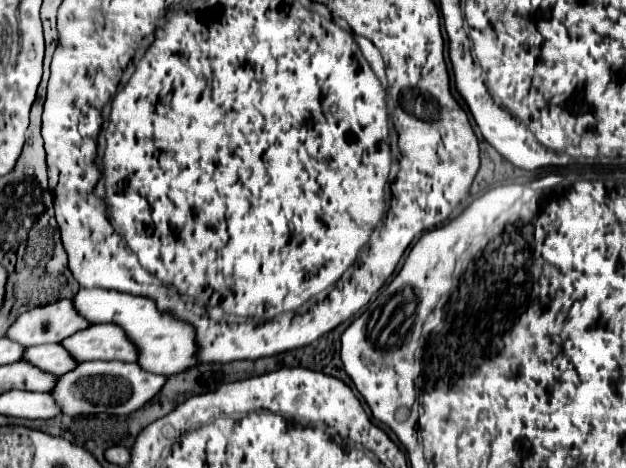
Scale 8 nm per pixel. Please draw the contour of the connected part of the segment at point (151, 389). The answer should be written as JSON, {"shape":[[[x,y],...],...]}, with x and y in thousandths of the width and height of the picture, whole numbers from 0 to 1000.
{"shape":[[[137,771],[125,776],[112,801],[99,801],[99,818],[83,835],[83,844],[99,861],[102,887],[141,887],[141,882],[176,882],[201,887],[224,874],[265,823],[265,801],[249,801],[230,793],[220,776],[198,771]]]}

